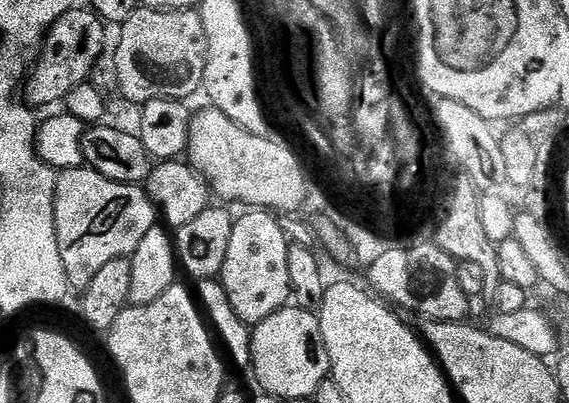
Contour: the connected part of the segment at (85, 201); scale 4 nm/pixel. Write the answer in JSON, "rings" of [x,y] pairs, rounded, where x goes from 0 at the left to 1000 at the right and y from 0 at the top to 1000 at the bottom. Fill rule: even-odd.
{"rings":[[[148,409],[105,427],[98,449],[93,526],[104,638],[111,638],[123,715],[148,727],[181,658],[232,635],[244,598],[258,588],[267,563],[278,561],[279,526],[253,462],[195,449],[181,439],[181,429],[167,429],[167,419]]]}

